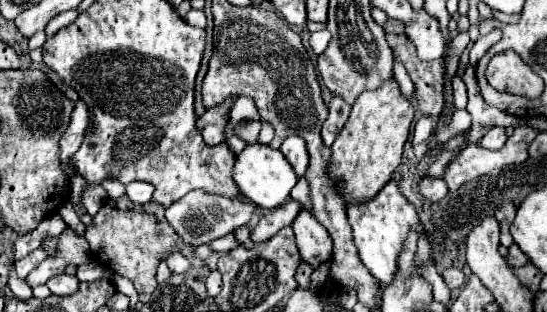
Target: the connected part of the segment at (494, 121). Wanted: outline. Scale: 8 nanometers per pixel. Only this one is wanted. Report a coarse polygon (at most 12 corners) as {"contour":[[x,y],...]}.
{"contour":[[468,65],[470,143],[478,143],[494,125],[520,125],[522,119],[490,107]]}

